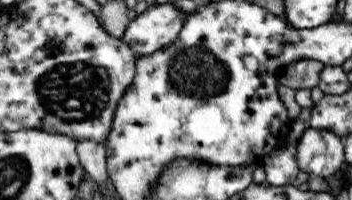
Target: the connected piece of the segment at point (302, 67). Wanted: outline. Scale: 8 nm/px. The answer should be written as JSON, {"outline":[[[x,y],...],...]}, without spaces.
{"outline":[[[303,59],[284,66],[278,75],[280,85],[291,89],[313,89],[319,86],[325,65],[316,59]]]}

